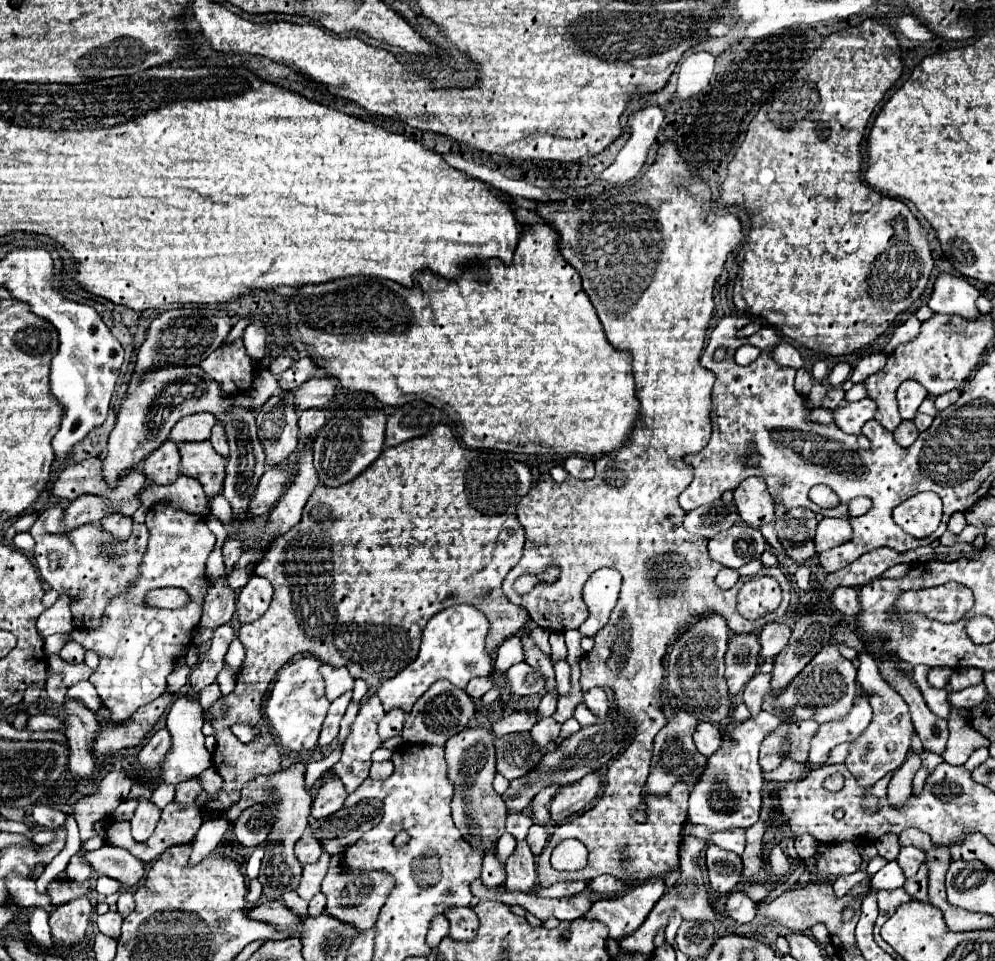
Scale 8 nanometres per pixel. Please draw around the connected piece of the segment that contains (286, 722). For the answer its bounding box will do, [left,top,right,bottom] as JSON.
[265,656,329,752]

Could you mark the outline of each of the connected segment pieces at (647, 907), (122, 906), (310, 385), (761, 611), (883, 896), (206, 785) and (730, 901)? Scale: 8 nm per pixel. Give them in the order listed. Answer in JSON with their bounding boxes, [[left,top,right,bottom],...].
[[587,878,665,940],[117,890,135,916],[293,376,337,410],[737,578,781,620],[875,888,911,942],[199,768,223,796],[725,892,755,924]]

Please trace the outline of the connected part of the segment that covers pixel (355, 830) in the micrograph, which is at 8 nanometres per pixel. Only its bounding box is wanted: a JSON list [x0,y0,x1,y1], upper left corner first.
[311,802,383,854]

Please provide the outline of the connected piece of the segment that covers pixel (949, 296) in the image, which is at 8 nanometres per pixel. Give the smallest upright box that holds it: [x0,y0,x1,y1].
[929,274,979,320]

